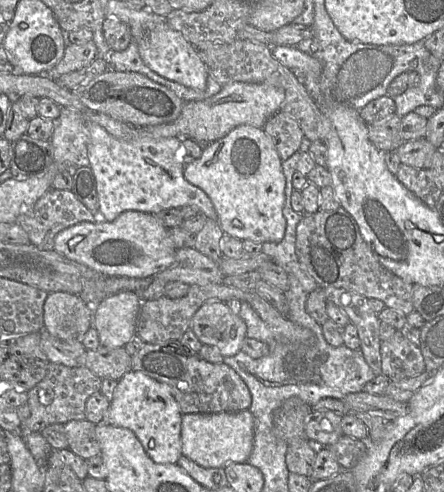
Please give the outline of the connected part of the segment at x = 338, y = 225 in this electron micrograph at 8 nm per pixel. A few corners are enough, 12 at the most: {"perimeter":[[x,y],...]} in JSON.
{"perimeter":[[342,207],[304,214],[300,266],[407,315],[413,285],[385,268]]}

